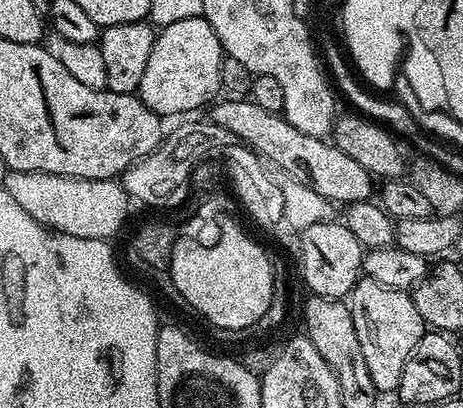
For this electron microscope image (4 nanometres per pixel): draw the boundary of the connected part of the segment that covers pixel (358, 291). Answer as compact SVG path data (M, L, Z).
M363 276L351 289L349 305L353 328L357 328L357 340L361 344L361 356L365 356L369 377L373 379L376 391L398 391L401 372L405 372L405 360L409 360L409 352L413 352L417 340L421 340L425 333L421 312L417 312L411 294L377 284L377 280Z

